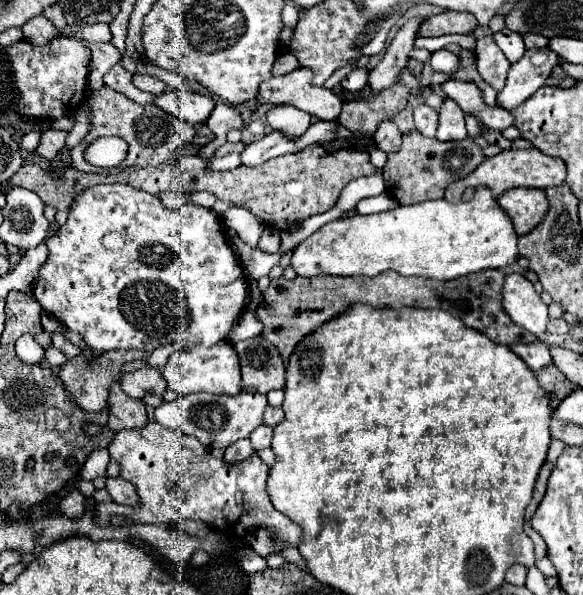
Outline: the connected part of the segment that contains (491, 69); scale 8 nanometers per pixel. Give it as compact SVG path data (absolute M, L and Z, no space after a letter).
M490 34L478 38L476 62L482 80L490 84L496 92L500 92L500 88L504 88L506 82L506 56L502 54L502 50L498 48Z

